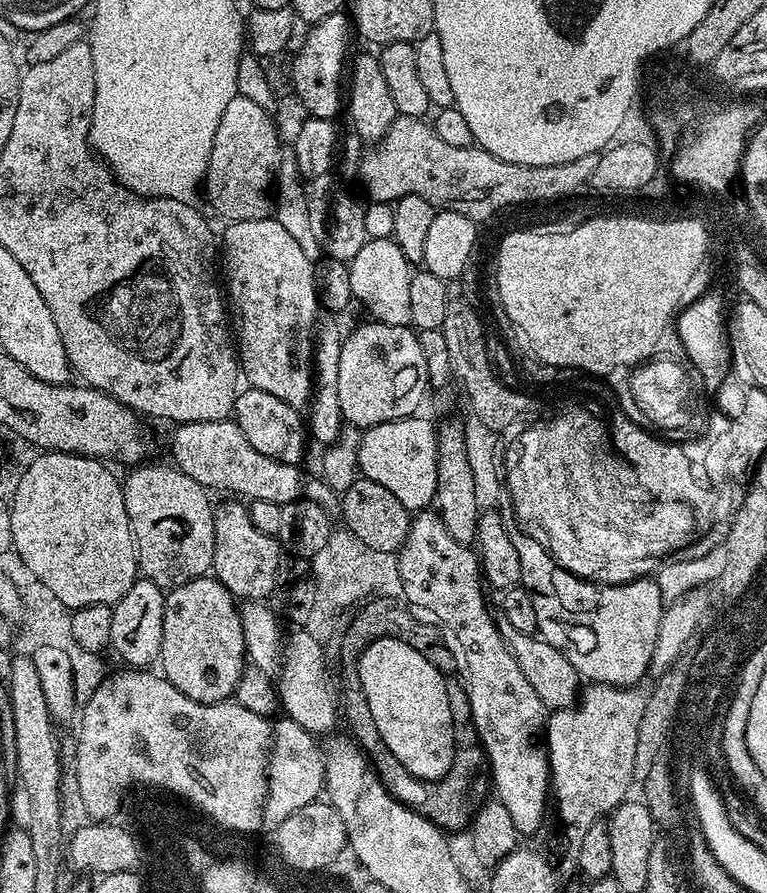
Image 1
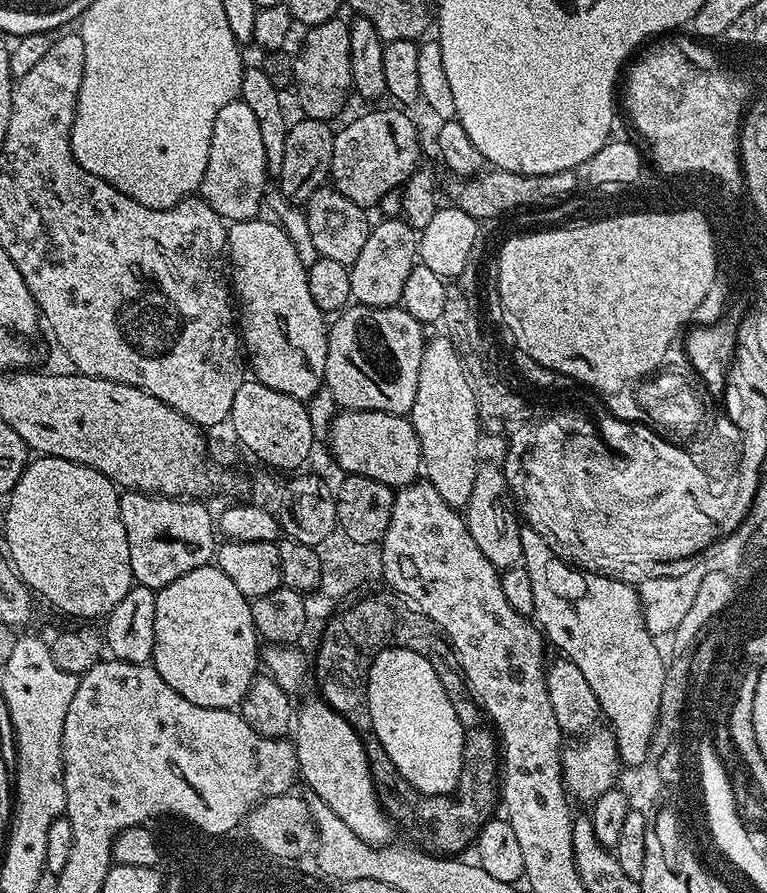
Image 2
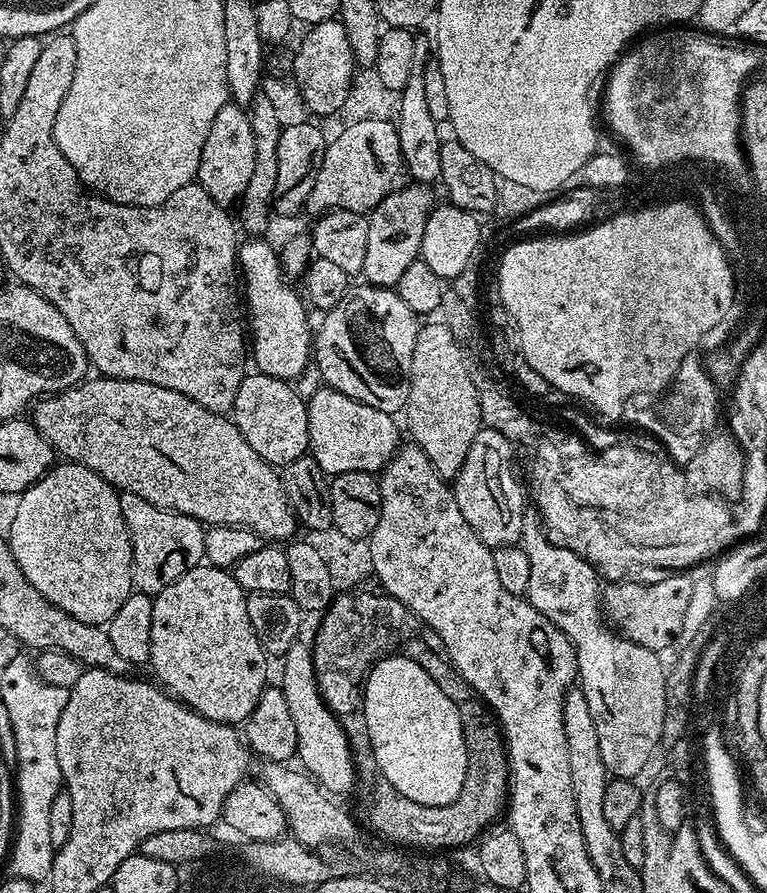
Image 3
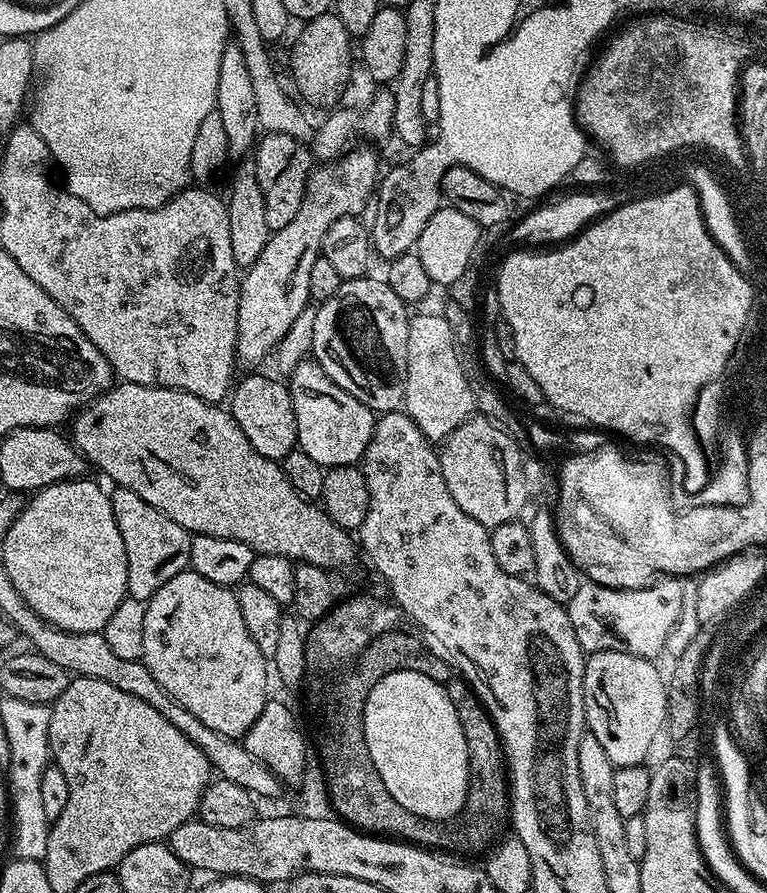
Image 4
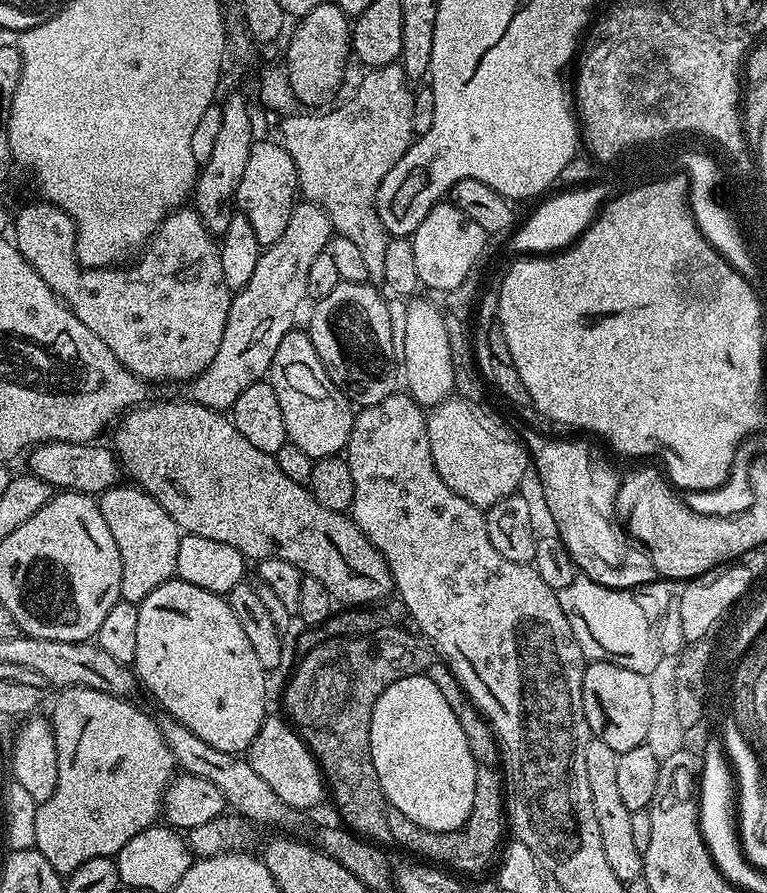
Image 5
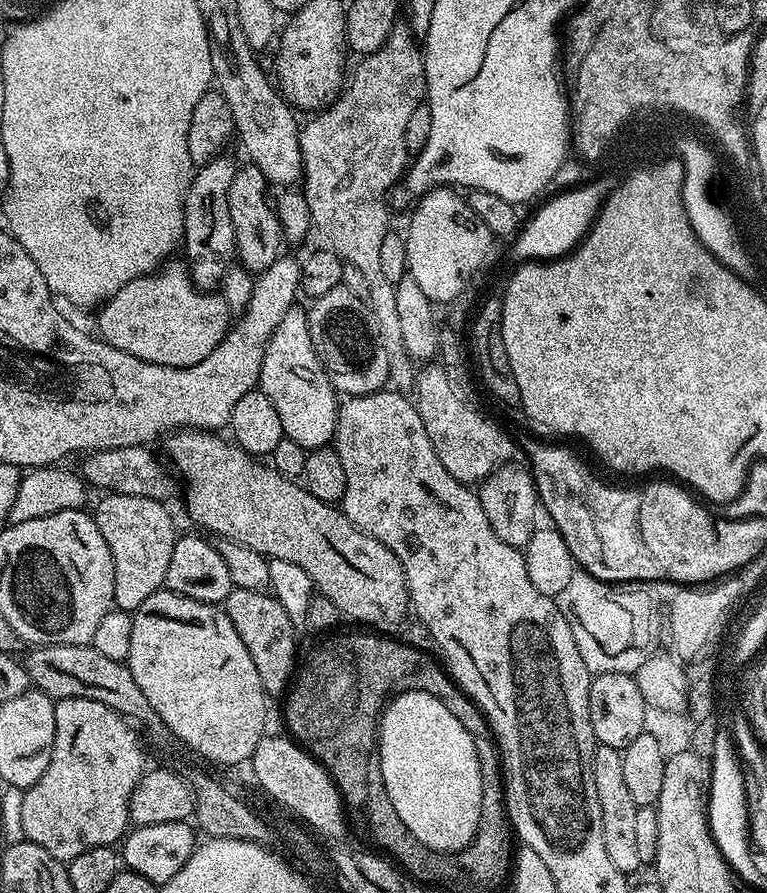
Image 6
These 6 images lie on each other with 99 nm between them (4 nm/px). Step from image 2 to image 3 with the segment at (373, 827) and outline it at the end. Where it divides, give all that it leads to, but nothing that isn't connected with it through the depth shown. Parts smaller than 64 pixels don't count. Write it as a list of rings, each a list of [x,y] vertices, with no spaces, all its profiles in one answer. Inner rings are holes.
[[[292,644],[290,650],[279,661],[280,680],[278,687],[286,694],[286,703],[294,717],[294,730],[298,730],[298,760],[309,776],[329,794],[353,791],[358,780],[357,765],[352,763],[352,751],[346,734],[340,725],[340,717],[324,705],[324,699],[314,674],[314,658],[311,647]]]

